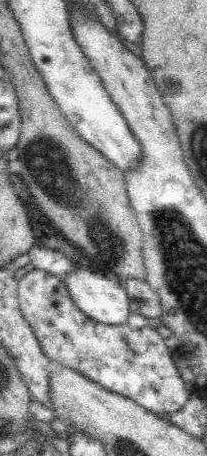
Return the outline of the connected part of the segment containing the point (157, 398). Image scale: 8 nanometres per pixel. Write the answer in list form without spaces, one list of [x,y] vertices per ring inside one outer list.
[[[33,269],[22,277],[17,294],[19,308],[50,361],[78,371],[162,418],[188,403],[191,387],[180,377],[174,364],[175,353],[168,351],[165,339],[154,326],[131,329],[128,323],[112,326],[92,320],[75,306],[62,278],[44,270]]]

